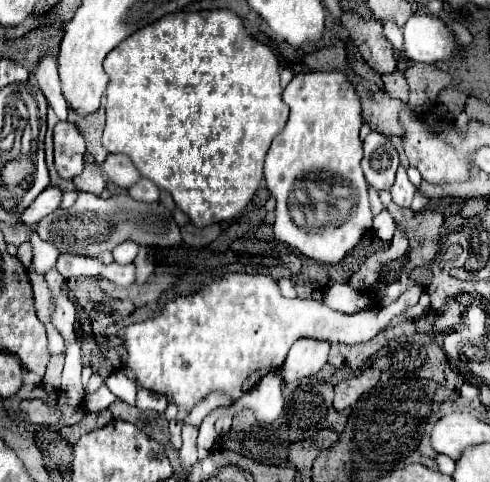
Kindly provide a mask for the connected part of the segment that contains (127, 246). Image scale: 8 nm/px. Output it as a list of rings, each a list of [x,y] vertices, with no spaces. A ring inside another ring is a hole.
[[[124,241],[122,245],[118,245],[112,253],[114,253],[114,259],[116,263],[132,263],[136,259],[140,251],[140,245],[134,243],[134,241]]]

